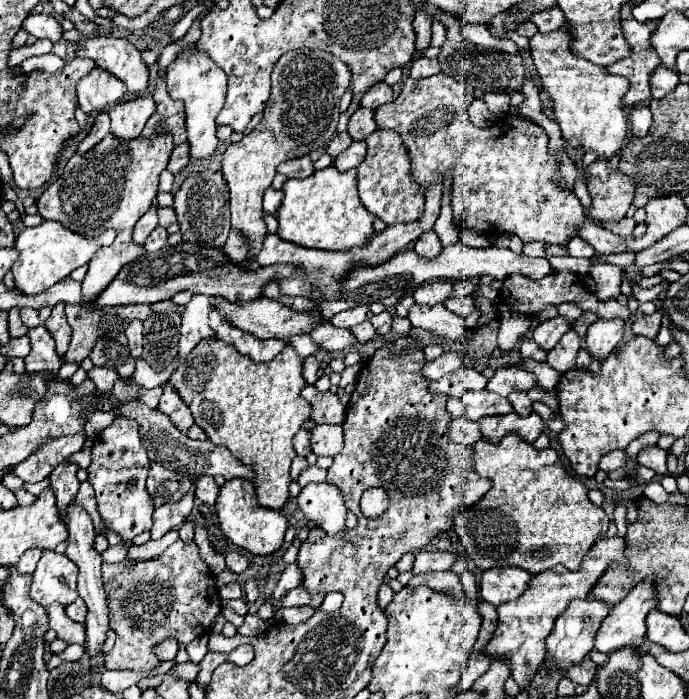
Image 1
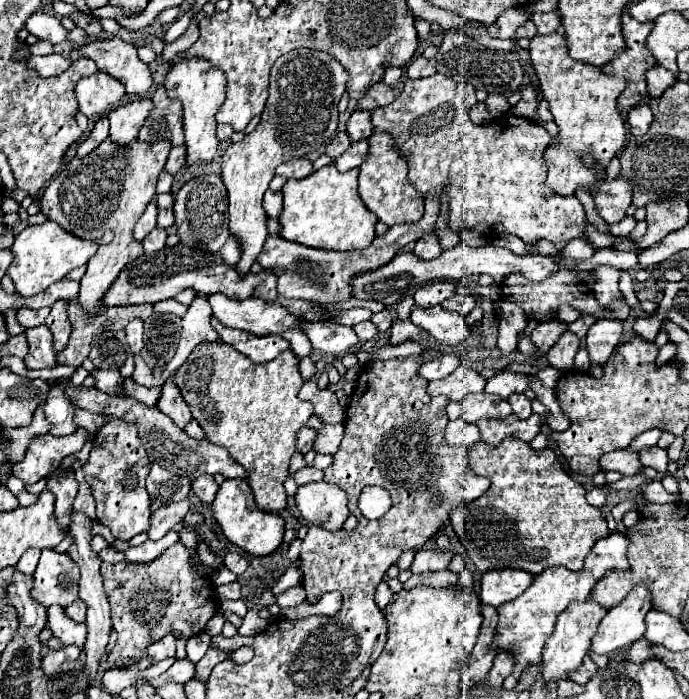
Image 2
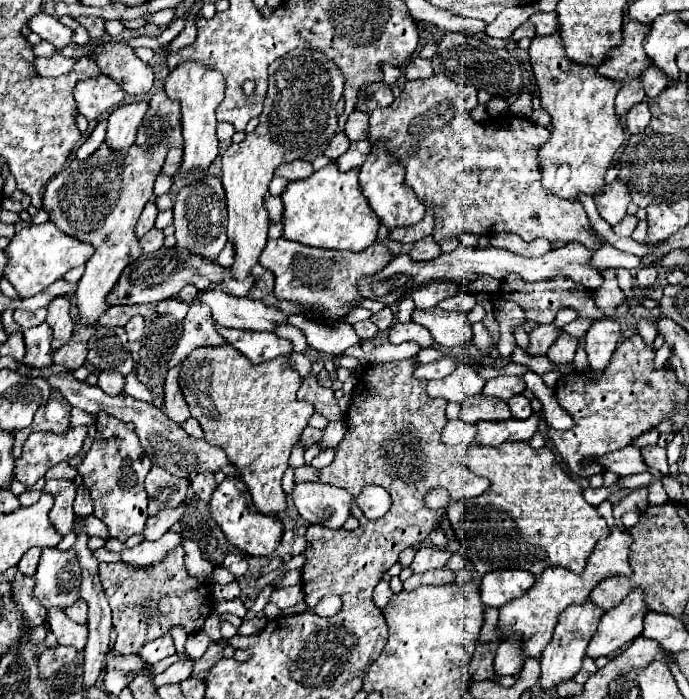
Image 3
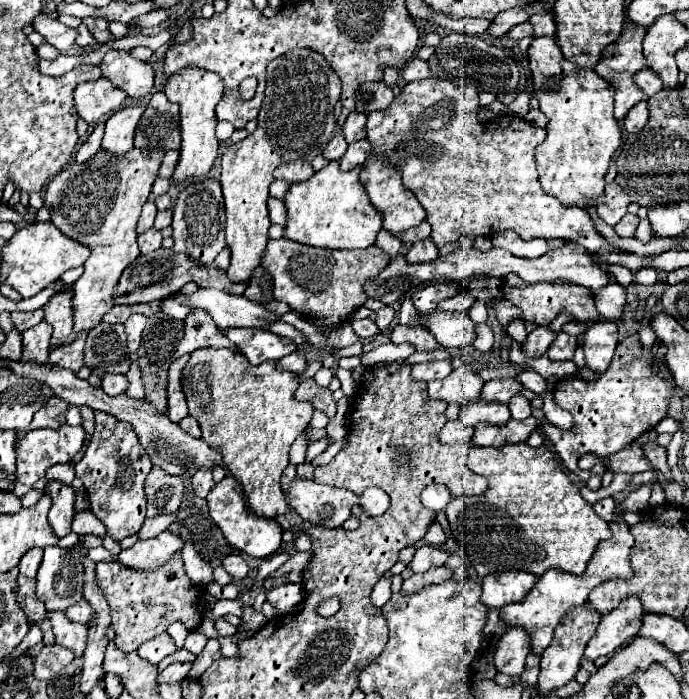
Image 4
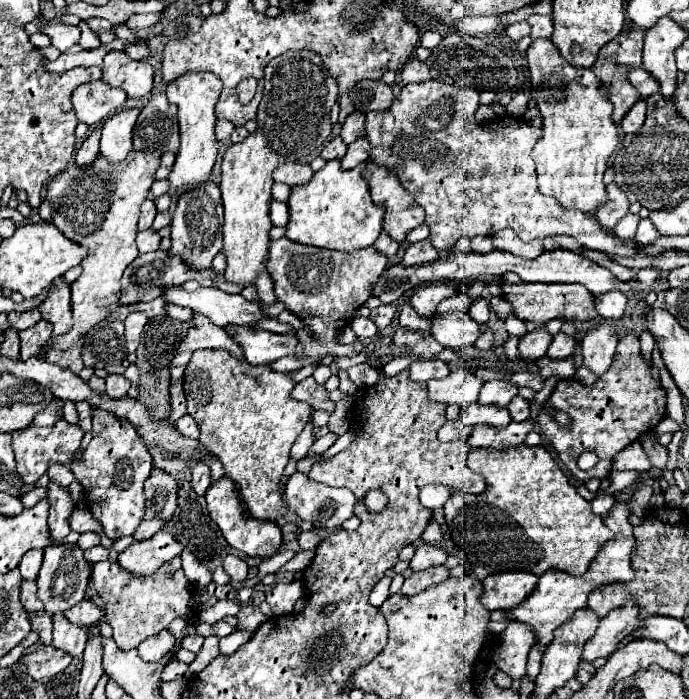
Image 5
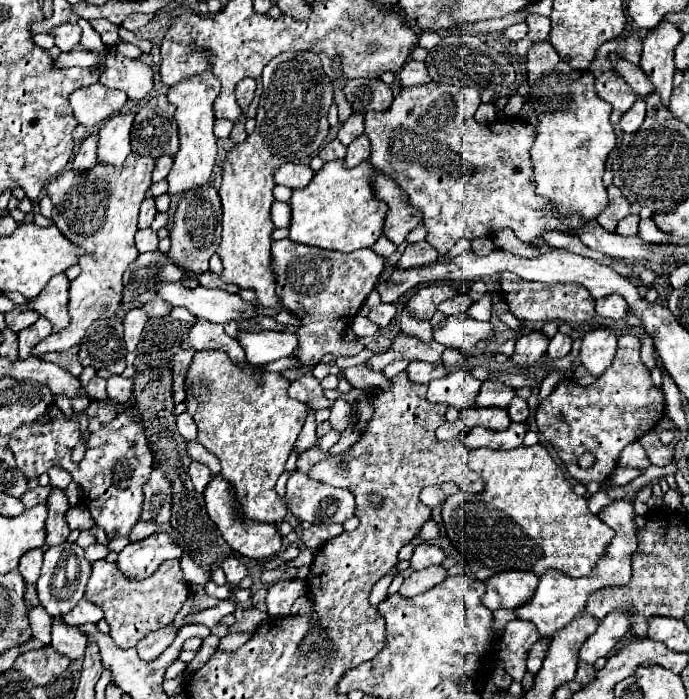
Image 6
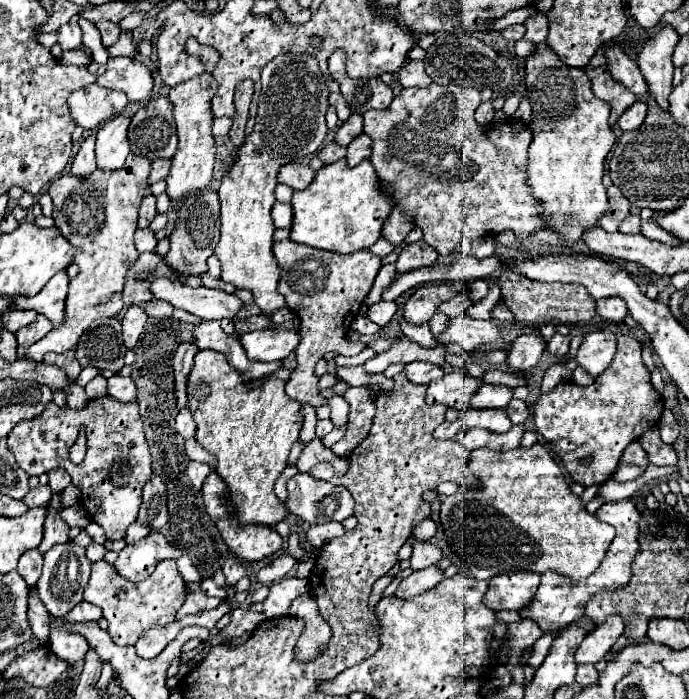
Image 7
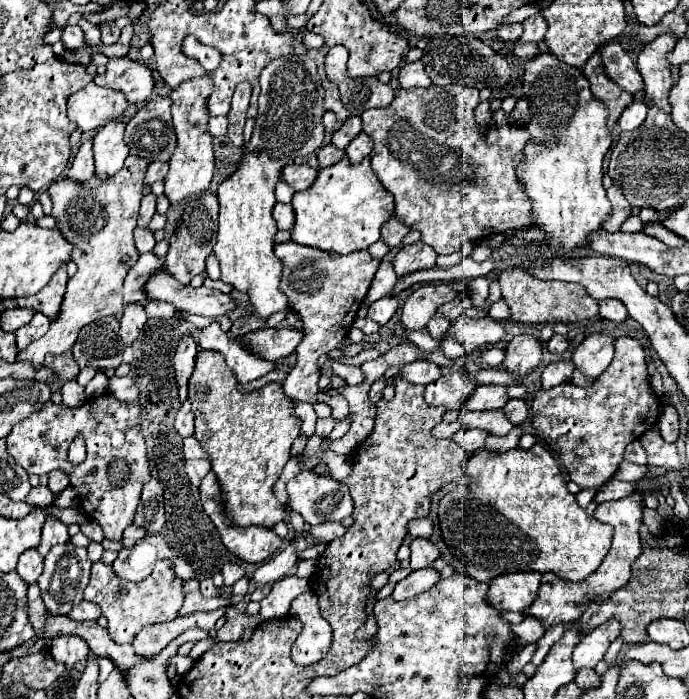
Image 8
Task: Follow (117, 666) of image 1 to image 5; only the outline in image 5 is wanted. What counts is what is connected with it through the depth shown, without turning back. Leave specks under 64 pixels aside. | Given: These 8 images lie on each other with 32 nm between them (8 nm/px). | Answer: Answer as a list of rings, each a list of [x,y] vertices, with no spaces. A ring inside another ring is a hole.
[[[180,556],[172,558],[168,564],[162,564],[154,574],[150,576],[132,576],[126,570],[122,570],[116,562],[96,562],[92,566],[92,576],[88,590],[102,596],[106,602],[104,612],[106,620],[112,626],[112,638],[122,650],[136,648],[142,640],[148,636],[168,628],[168,624],[180,616],[186,614],[186,606],[192,598],[192,584],[186,580]]]

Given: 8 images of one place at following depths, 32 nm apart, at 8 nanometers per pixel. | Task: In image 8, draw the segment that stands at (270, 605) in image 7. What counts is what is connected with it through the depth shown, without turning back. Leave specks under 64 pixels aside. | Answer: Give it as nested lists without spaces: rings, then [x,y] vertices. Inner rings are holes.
[[[284,576],[272,584],[272,592],[260,602],[260,620],[274,620],[274,618],[284,618],[290,610],[290,602],[312,590],[312,580],[310,578],[298,578],[298,576]]]

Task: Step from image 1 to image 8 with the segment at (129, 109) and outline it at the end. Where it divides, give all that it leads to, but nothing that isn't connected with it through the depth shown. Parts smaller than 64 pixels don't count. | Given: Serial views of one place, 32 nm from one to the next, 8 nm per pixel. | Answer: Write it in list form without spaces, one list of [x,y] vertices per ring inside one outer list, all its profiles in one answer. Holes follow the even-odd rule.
[[[112,120],[100,128],[94,136],[94,162],[96,162],[96,178],[106,180],[114,172],[118,172],[128,156],[128,146],[122,140],[124,124],[122,120]]]

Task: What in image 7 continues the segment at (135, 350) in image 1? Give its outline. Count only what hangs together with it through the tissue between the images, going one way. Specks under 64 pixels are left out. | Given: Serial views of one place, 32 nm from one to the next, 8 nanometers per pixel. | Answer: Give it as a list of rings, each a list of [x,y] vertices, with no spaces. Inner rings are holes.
[[[130,306],[122,318],[122,338],[126,348],[134,348],[138,342],[138,336],[146,324],[146,312],[142,306]]]

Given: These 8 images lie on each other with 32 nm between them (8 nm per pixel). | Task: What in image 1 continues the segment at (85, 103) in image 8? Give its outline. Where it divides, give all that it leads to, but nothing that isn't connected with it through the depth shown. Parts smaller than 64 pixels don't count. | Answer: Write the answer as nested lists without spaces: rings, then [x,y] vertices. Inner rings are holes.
[[[96,68],[78,82],[76,94],[84,114],[106,112],[110,106],[122,100],[126,94],[126,84],[116,76]]]

